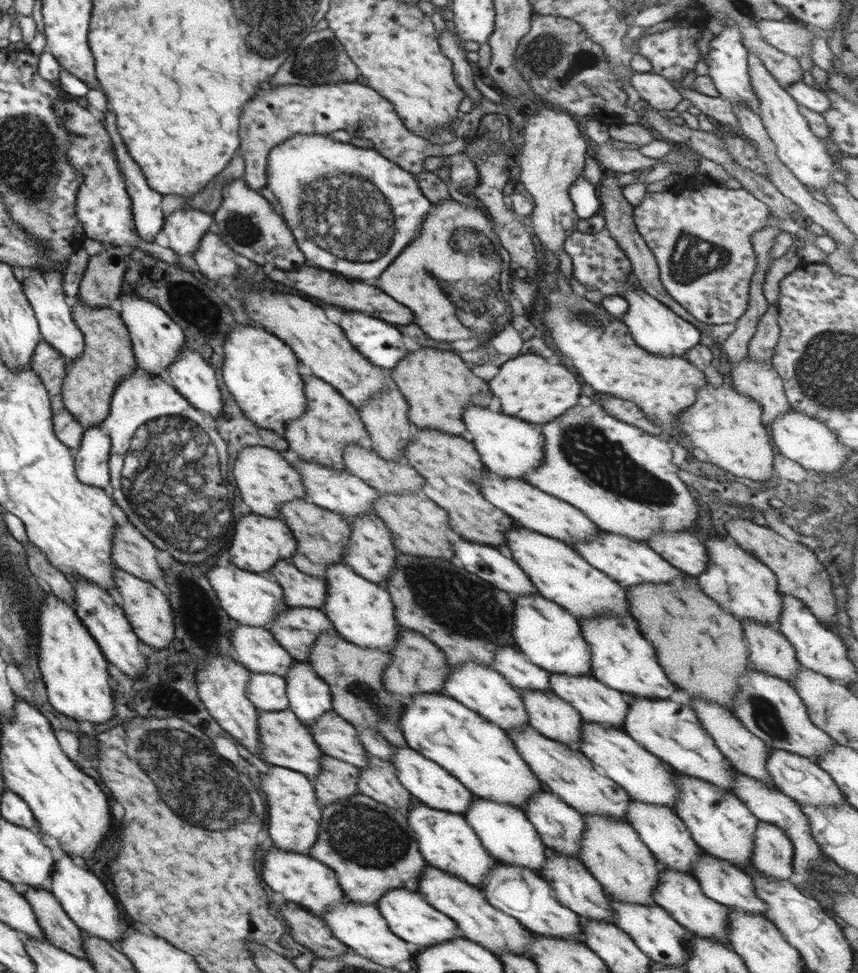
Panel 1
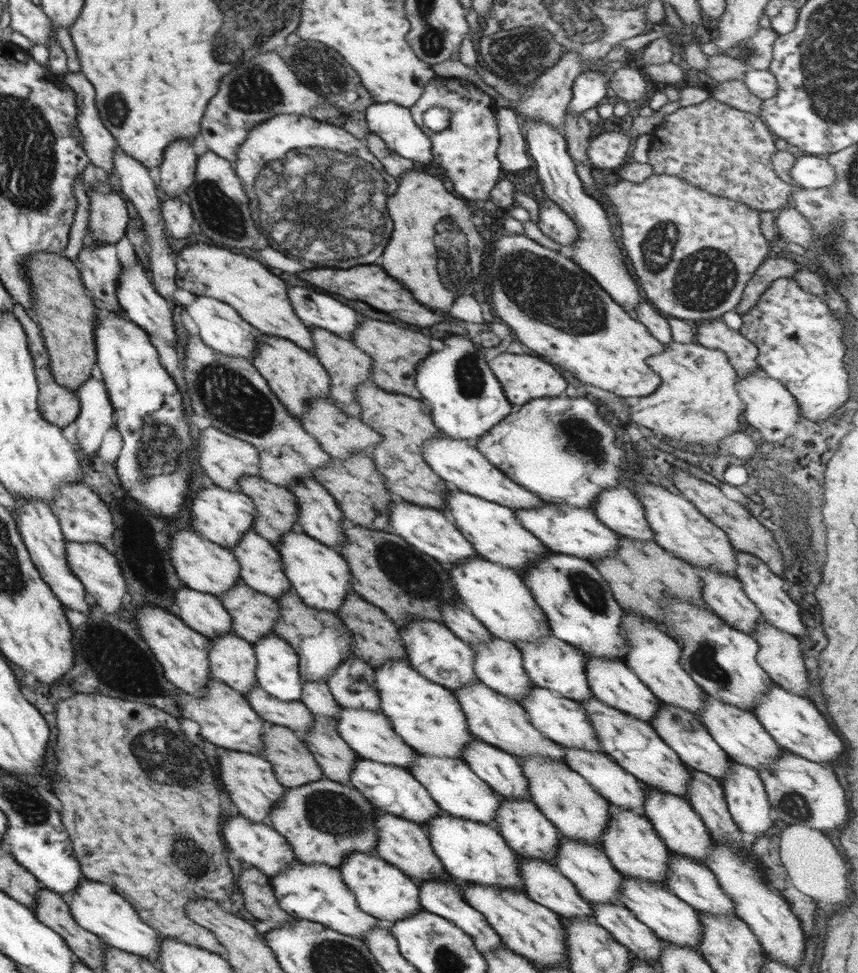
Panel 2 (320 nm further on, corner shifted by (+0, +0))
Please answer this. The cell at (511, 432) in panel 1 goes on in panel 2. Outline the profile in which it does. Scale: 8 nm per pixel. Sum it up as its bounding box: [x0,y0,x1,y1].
[415,334,512,443]

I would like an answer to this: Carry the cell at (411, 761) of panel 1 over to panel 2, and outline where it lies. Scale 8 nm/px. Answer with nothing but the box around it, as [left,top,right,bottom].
[337,705,416,772]

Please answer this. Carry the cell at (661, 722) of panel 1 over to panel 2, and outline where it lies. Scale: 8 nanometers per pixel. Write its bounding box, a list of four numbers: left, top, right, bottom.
[585,657,660,725]

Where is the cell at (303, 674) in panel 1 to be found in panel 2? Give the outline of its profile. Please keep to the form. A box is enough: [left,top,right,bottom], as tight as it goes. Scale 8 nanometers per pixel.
[255,633,303,701]

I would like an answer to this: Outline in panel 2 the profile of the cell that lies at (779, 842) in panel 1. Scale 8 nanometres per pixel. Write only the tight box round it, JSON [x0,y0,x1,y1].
[721,759,776,837]

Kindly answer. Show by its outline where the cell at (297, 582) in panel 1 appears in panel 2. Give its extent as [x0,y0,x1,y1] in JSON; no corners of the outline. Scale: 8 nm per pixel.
[230,532,293,599]

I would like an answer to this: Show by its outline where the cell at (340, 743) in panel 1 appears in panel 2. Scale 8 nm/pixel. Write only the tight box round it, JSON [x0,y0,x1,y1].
[243,686,314,734]

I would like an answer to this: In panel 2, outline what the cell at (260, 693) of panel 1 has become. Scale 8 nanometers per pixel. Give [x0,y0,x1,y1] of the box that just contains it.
[209,633,258,693]

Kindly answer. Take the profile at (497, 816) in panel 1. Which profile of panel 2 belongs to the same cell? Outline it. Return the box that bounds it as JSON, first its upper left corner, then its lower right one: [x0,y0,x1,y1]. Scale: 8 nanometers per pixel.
[409,751,500,830]

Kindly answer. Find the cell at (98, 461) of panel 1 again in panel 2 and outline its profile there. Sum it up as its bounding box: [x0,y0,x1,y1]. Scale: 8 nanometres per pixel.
[76,376,113,456]

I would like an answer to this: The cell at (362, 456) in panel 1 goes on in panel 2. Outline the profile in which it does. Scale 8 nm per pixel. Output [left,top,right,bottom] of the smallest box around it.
[299,400,382,460]

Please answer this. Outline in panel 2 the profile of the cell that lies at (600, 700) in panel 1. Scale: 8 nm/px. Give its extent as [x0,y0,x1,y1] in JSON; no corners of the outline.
[516,634,594,702]

